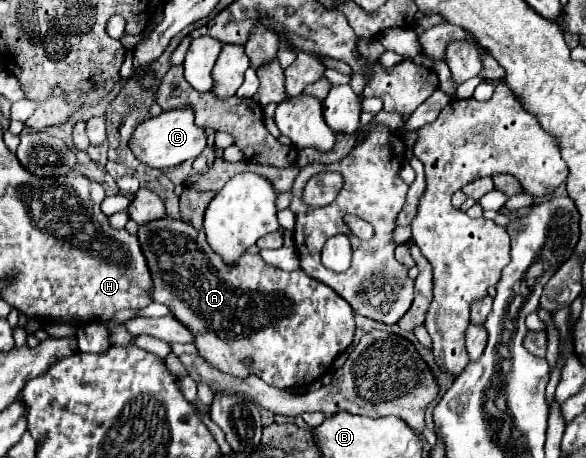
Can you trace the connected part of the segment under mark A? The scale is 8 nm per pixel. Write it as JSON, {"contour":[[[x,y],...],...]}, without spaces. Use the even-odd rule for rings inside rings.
{"contour":[[[159,218],[159,220],[153,220],[153,222],[147,222],[147,224],[139,224],[139,230],[137,230],[137,238],[139,238],[139,244],[141,244],[141,250],[143,250],[143,256],[147,260],[147,266],[149,266],[149,272],[151,272],[151,280],[153,280],[153,286],[151,286],[151,298],[153,302],[159,302],[159,304],[165,304],[171,314],[185,326],[193,332],[195,336],[195,346],[199,350],[199,354],[211,364],[215,366],[217,370],[221,372],[227,372],[235,378],[247,378],[249,374],[257,374],[263,382],[267,382],[269,386],[275,386],[279,390],[289,390],[289,388],[303,388],[303,386],[309,386],[313,382],[317,382],[323,374],[329,372],[335,356],[339,356],[343,350],[347,350],[347,346],[353,342],[353,336],[355,336],[355,318],[353,318],[353,310],[347,306],[347,302],[343,298],[339,298],[335,294],[335,290],[331,290],[329,286],[325,286],[323,282],[317,282],[315,278],[309,278],[303,270],[293,270],[293,272],[283,272],[279,268],[273,268],[273,266],[267,266],[261,256],[257,252],[245,252],[237,258],[235,264],[225,264],[223,258],[219,254],[215,254],[211,250],[211,246],[207,244],[205,240],[205,232],[203,230],[195,230],[189,222],[183,222],[179,218]],[[245,358],[251,358],[253,360],[253,366],[245,366],[243,360]]]}

